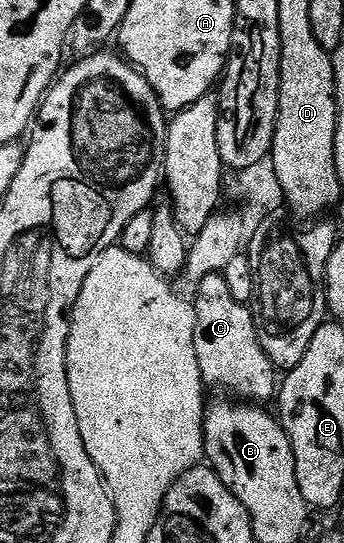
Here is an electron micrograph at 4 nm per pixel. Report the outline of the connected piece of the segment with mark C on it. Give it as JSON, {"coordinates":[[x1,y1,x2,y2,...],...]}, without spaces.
{"coordinates":[[222,273,198,279,193,297,197,364,208,387,228,390,228,395,251,404,267,404,277,394,277,368,261,348,255,331,255,315,244,303,233,300]]}

